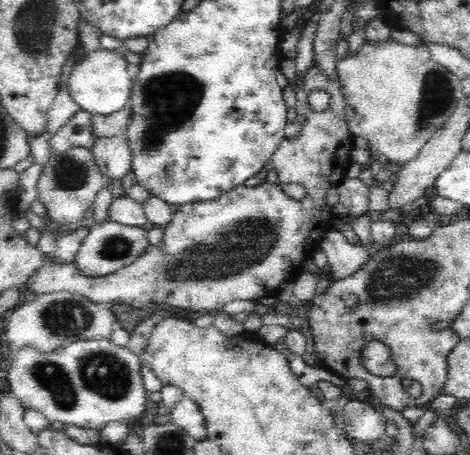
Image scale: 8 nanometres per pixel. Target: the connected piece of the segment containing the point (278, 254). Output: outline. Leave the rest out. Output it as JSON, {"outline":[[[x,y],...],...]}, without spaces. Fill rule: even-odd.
{"outline":[[[311,65],[307,72],[304,74],[303,84],[300,86],[297,91],[297,105],[294,108],[299,115],[303,115],[305,117],[305,122],[302,123],[301,132],[299,132],[299,136],[297,138],[285,138],[281,144],[279,144],[279,148],[274,152],[274,156],[271,158],[271,162],[275,165],[275,172],[279,177],[279,182],[277,184],[273,184],[273,182],[262,181],[261,184],[246,187],[244,185],[236,186],[229,190],[229,192],[225,192],[221,196],[214,198],[213,200],[199,201],[187,203],[184,205],[179,205],[178,211],[174,212],[173,218],[169,221],[169,224],[166,226],[164,230],[164,242],[161,244],[155,244],[155,246],[150,246],[147,249],[147,252],[143,252],[137,260],[133,261],[133,264],[129,264],[129,266],[125,266],[125,268],[121,268],[121,270],[117,270],[117,272],[112,272],[111,274],[105,276],[96,276],[89,277],[85,276],[85,274],[79,271],[77,265],[75,263],[55,263],[55,261],[47,260],[45,264],[41,265],[40,269],[37,269],[31,278],[29,278],[26,283],[26,289],[31,292],[31,294],[41,295],[41,294],[49,294],[49,292],[63,292],[63,290],[67,292],[74,292],[75,294],[81,294],[92,300],[93,302],[106,304],[113,304],[113,302],[121,302],[121,304],[129,304],[129,306],[137,306],[137,308],[141,308],[141,306],[145,306],[145,304],[171,304],[171,306],[177,306],[177,308],[185,308],[193,312],[198,312],[203,314],[205,312],[212,313],[213,311],[223,311],[223,306],[227,304],[227,302],[231,302],[231,300],[257,300],[260,298],[265,298],[268,296],[275,297],[275,294],[279,292],[279,286],[283,284],[283,282],[293,281],[297,276],[303,261],[308,258],[309,255],[312,255],[316,250],[315,247],[319,245],[320,239],[327,235],[327,232],[333,228],[331,225],[331,221],[333,216],[335,215],[333,211],[331,211],[332,207],[326,205],[325,198],[327,198],[327,192],[331,190],[331,188],[335,188],[341,184],[344,180],[346,173],[348,172],[348,167],[351,164],[350,155],[352,148],[354,147],[354,136],[350,132],[347,120],[346,120],[346,105],[344,104],[344,95],[341,90],[341,85],[338,79],[329,79],[323,71],[319,71],[315,65]],[[313,89],[326,89],[327,93],[331,95],[330,106],[327,110],[323,112],[316,112],[311,110],[308,102],[308,95],[313,91]],[[281,184],[298,184],[303,186],[303,188],[307,189],[307,193],[305,197],[301,200],[295,200],[291,196],[288,196],[282,189]]]}

